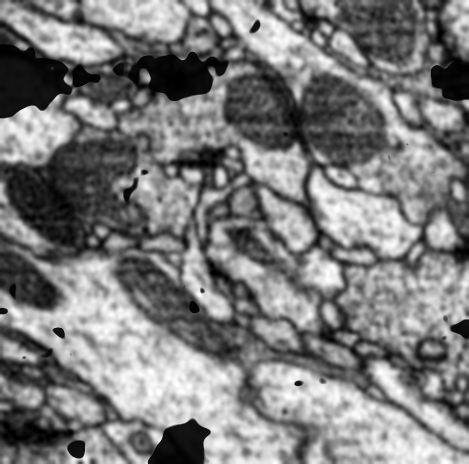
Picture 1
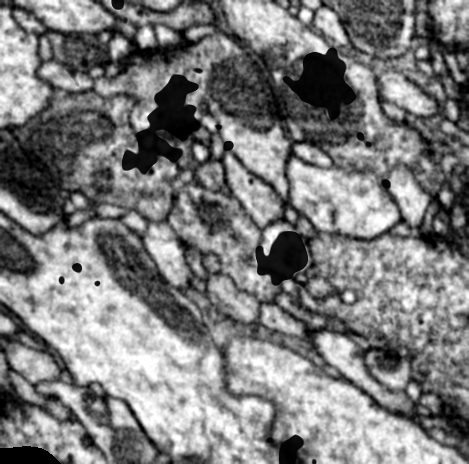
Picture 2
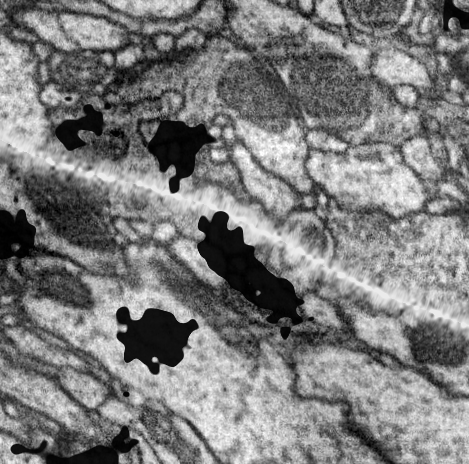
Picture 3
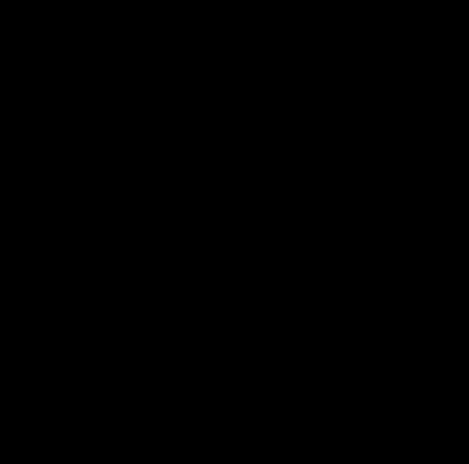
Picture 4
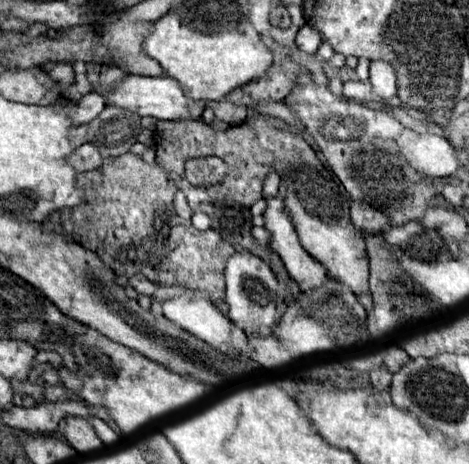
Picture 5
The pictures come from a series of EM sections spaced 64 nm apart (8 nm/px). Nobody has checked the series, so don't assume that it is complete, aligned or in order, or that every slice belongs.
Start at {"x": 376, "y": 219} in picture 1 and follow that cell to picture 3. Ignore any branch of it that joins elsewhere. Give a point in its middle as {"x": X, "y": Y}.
{"x": 369, "y": 177}

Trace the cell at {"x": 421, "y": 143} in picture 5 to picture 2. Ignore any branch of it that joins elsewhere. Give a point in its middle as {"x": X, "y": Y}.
{"x": 393, "y": 87}

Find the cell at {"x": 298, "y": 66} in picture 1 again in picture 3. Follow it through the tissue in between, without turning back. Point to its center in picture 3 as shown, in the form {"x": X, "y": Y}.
{"x": 329, "y": 78}

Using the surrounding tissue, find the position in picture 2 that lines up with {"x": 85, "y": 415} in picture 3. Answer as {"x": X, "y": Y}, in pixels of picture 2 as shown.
{"x": 23, "y": 386}

